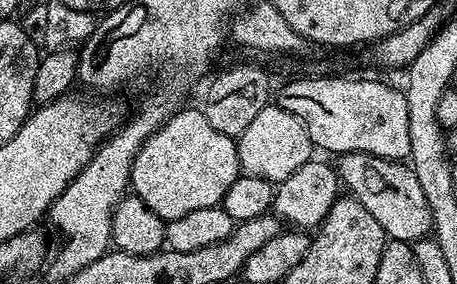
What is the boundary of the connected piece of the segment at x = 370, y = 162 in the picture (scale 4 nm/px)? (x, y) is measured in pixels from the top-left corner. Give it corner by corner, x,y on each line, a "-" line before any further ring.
345,153
338,156
337,170
340,184
351,190
348,191
350,198
369,209
388,239
413,245
432,234
429,201
425,201
414,167
397,159
373,157
373,153

